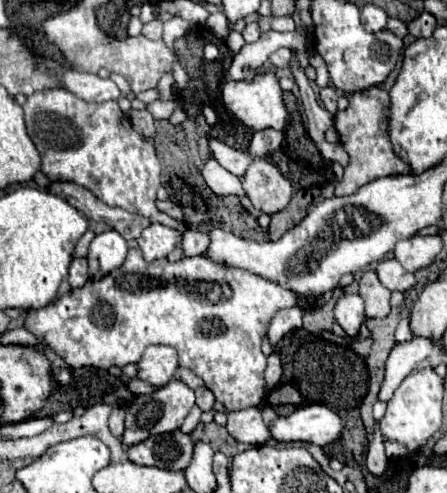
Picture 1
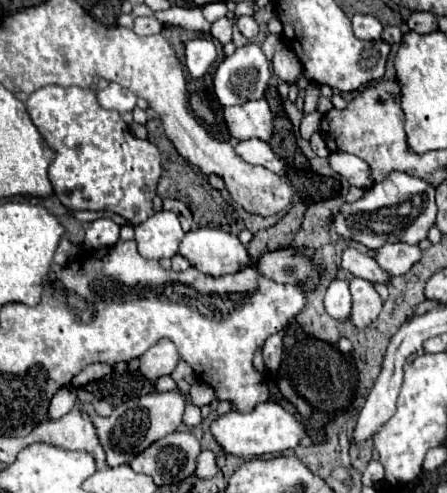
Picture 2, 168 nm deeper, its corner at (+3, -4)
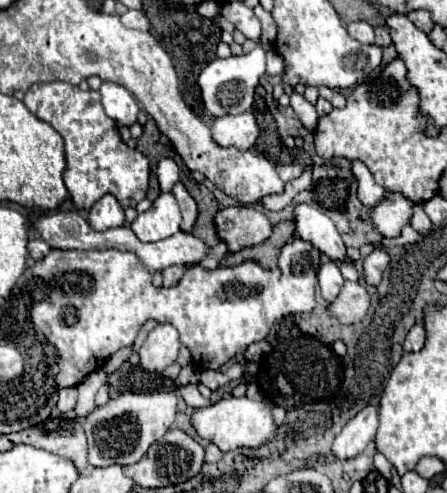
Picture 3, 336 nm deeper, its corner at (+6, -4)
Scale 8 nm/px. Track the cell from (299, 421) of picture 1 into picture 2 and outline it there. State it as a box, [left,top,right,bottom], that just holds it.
[211,402,309,458]

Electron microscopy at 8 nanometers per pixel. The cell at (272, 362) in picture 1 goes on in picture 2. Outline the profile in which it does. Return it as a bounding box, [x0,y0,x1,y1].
[263,331,284,372]

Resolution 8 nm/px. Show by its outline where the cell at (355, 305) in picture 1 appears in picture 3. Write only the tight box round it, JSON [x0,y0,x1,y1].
[318,260,344,302]

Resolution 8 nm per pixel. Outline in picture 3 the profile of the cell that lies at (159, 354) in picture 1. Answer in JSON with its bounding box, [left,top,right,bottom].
[140,322,180,372]

